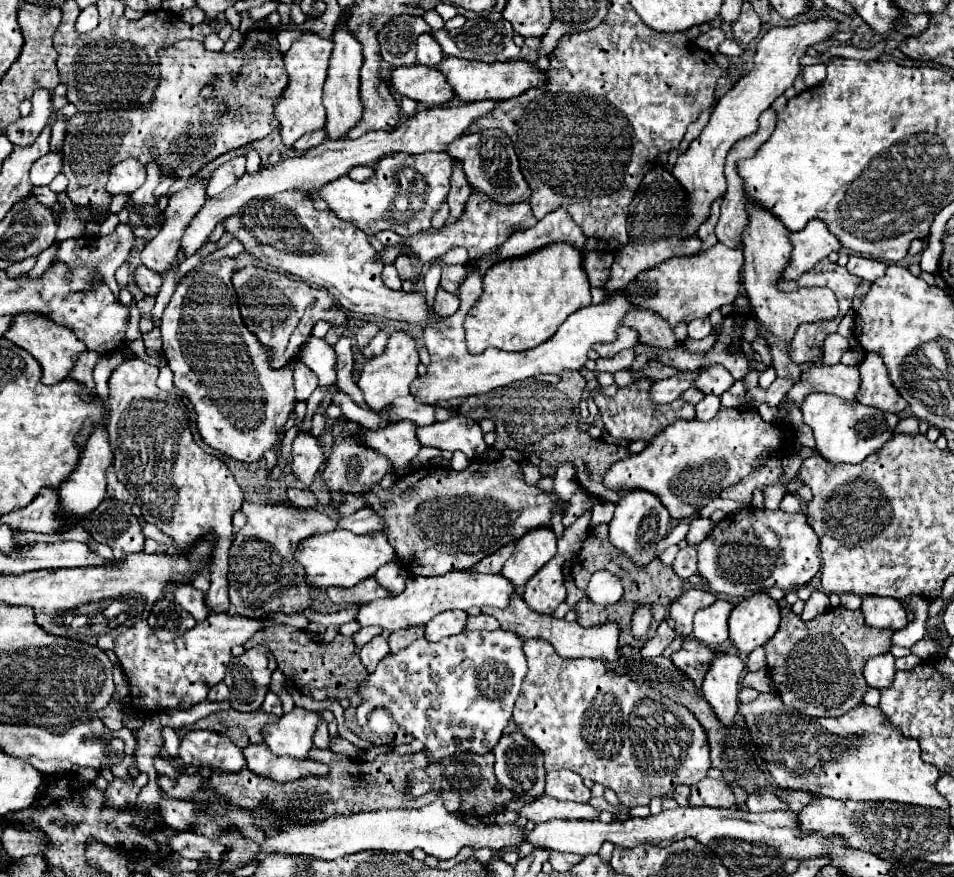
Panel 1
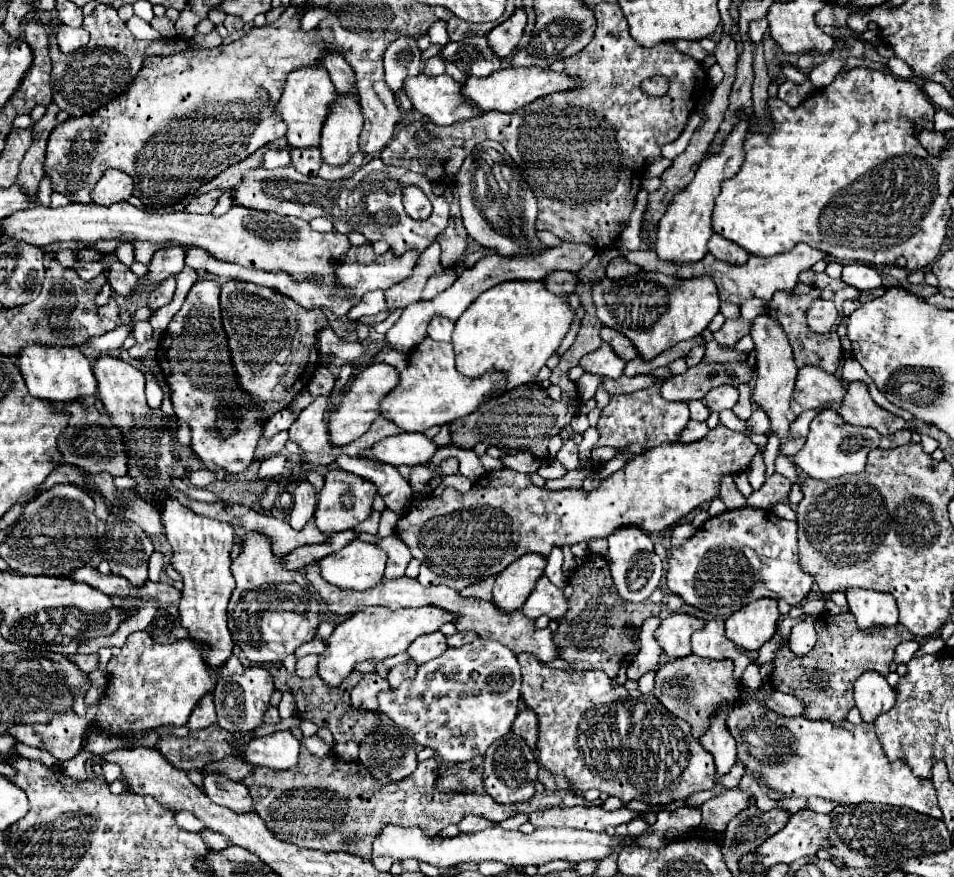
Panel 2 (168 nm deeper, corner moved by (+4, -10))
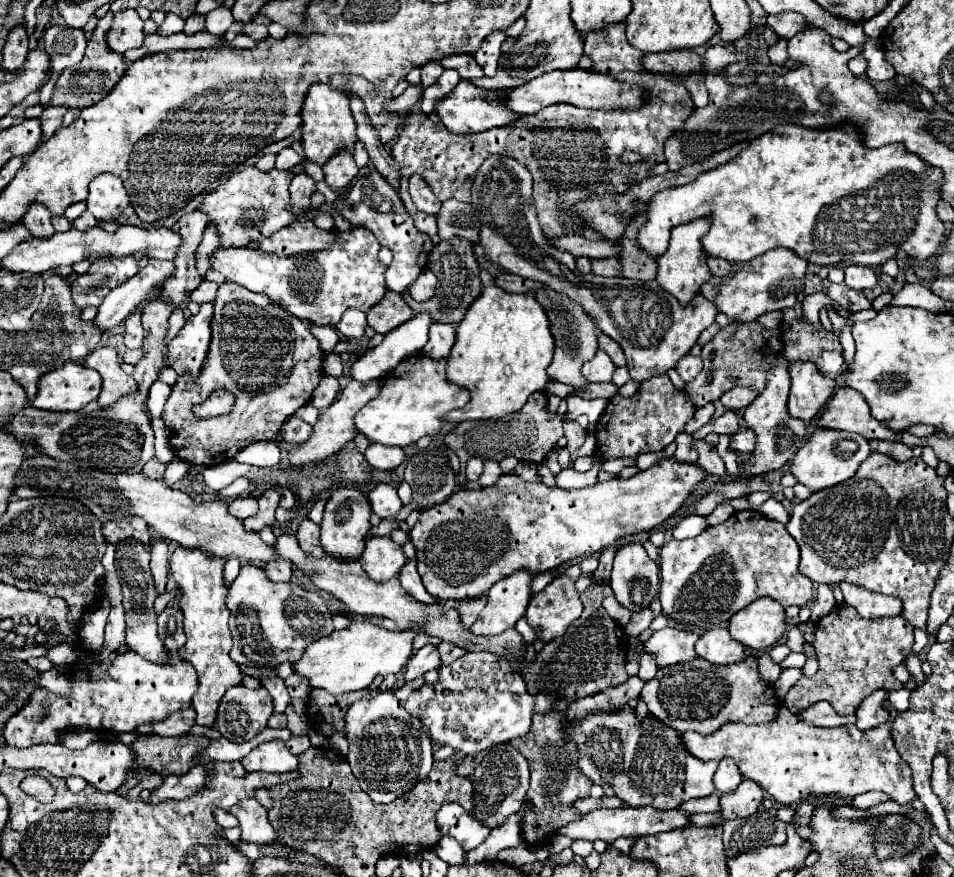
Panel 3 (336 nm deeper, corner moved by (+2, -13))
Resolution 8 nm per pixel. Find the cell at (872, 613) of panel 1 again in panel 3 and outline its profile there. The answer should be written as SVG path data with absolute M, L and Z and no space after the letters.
M842 582L840 590L844 594L846 604L856 608L858 614L862 618L868 618L868 620L884 618L884 616L892 618L892 616L898 616L900 610L902 610L902 602L894 596L876 594L876 592L870 592L862 586L854 586L854 584L848 584L848 582Z

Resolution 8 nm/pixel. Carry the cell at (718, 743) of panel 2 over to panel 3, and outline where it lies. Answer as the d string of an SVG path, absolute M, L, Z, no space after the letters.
M722 758L720 766L714 774L714 786L720 794L734 790L738 786L738 782L742 782L742 774L738 770L738 766L732 762L732 758Z

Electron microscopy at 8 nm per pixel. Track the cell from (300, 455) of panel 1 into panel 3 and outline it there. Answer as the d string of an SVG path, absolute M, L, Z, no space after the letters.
M304 518L300 522L296 538L298 538L302 550L306 550L310 554L324 554L324 550L320 546L320 526L314 524L310 518Z

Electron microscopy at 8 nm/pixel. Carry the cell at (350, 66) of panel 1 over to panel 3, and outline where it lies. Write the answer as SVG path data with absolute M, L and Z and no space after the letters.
M340 150L334 156L330 156L322 168L324 168L326 184L330 184L336 190L348 186L354 180L354 176L358 174L354 156L348 150Z

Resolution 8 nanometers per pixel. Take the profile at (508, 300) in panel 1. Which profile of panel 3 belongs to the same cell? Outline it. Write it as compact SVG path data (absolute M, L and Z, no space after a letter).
M480 270L480 279L484 290L470 304L466 318L460 322L456 344L446 366L450 382L472 390L470 404L446 416L446 420L454 424L464 420L502 418L520 410L532 392L546 386L546 368L554 356L556 342L550 332L550 320L538 300L530 294L510 294L498 288L485 270Z

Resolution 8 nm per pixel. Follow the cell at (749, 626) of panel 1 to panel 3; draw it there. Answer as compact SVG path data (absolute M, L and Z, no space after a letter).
M758 598L730 618L732 638L746 648L764 652L786 632L784 608L772 598Z

